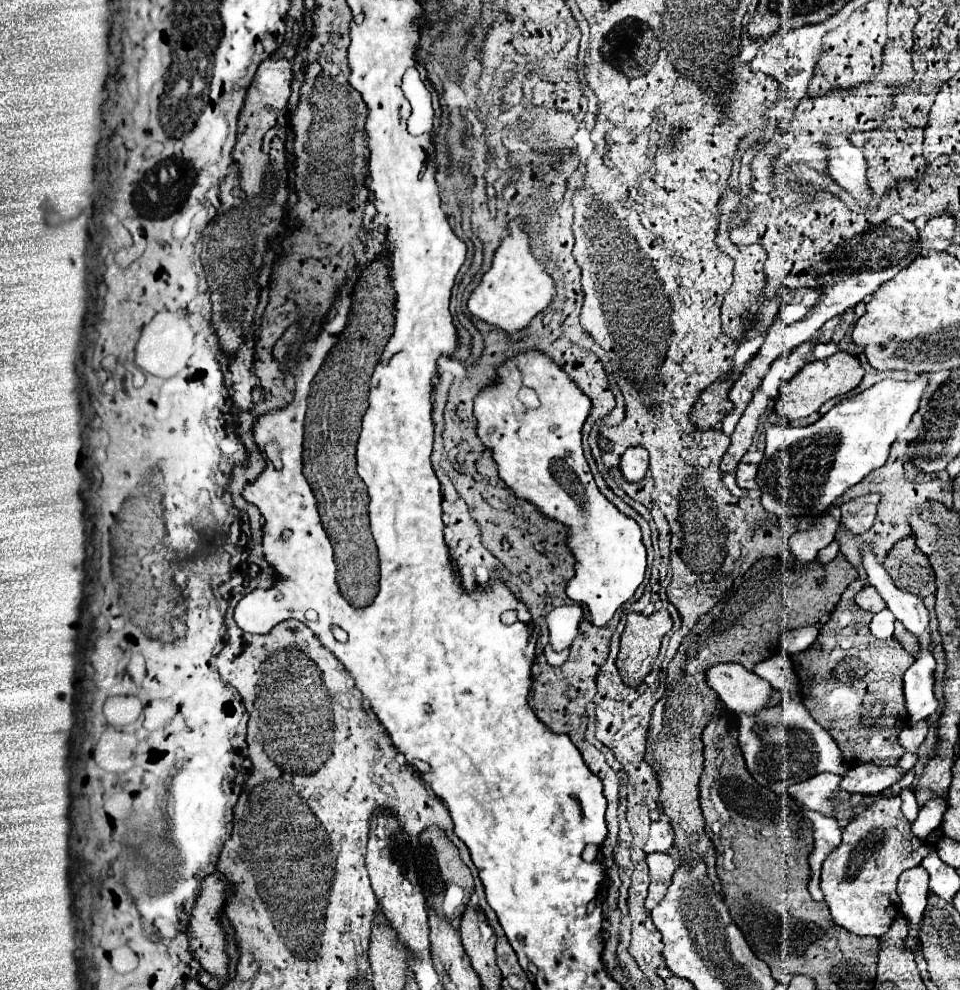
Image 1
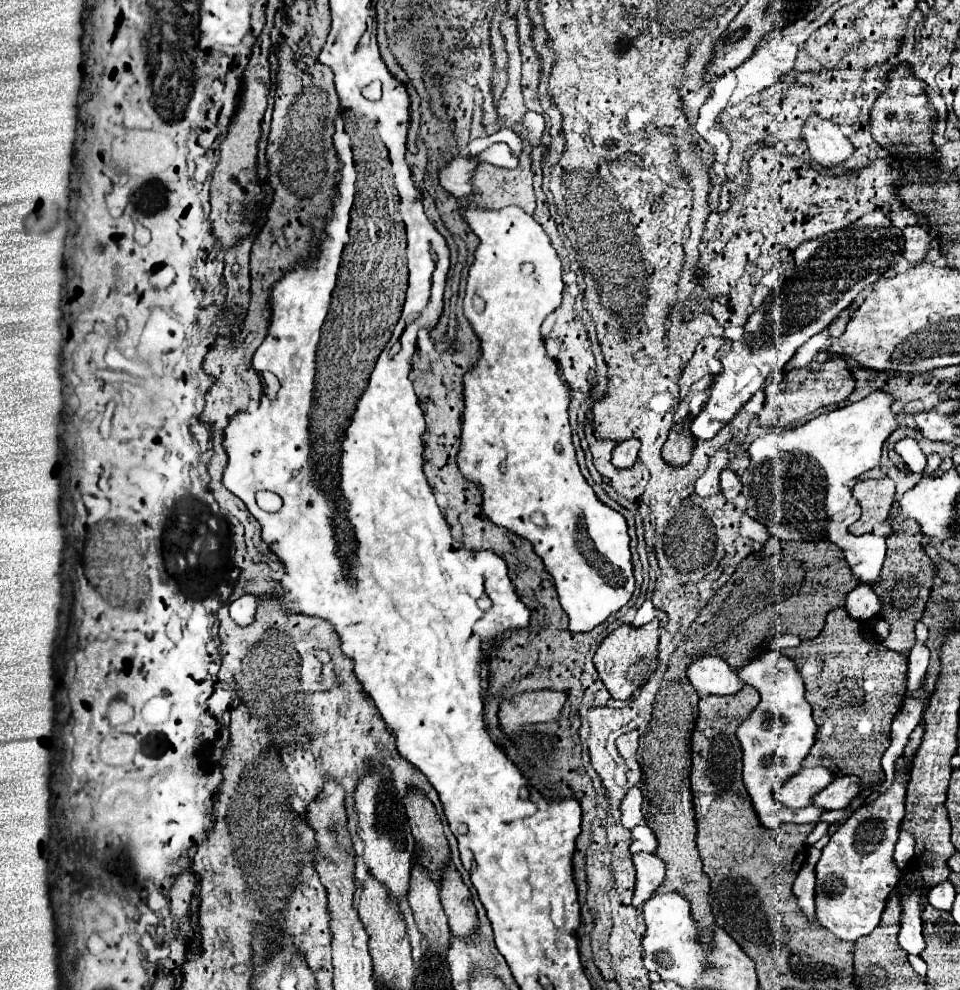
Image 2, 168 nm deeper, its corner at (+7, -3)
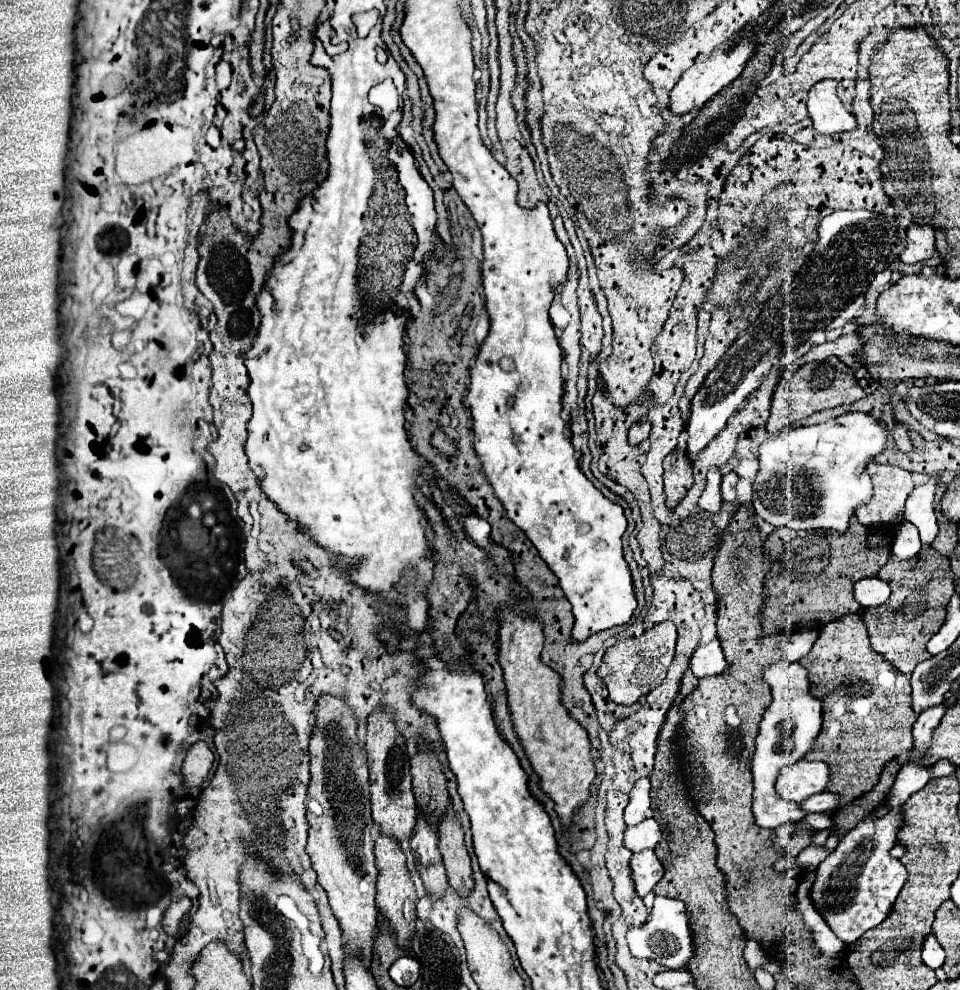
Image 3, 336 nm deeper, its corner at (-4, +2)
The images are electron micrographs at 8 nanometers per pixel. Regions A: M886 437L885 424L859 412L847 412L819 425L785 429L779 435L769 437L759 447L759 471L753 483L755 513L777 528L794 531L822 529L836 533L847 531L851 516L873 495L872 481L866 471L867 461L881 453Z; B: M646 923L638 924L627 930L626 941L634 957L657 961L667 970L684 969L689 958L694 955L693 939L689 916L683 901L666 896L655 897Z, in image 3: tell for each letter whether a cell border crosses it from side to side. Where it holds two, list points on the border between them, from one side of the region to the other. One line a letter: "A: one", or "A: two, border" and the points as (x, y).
A: one
B: one

